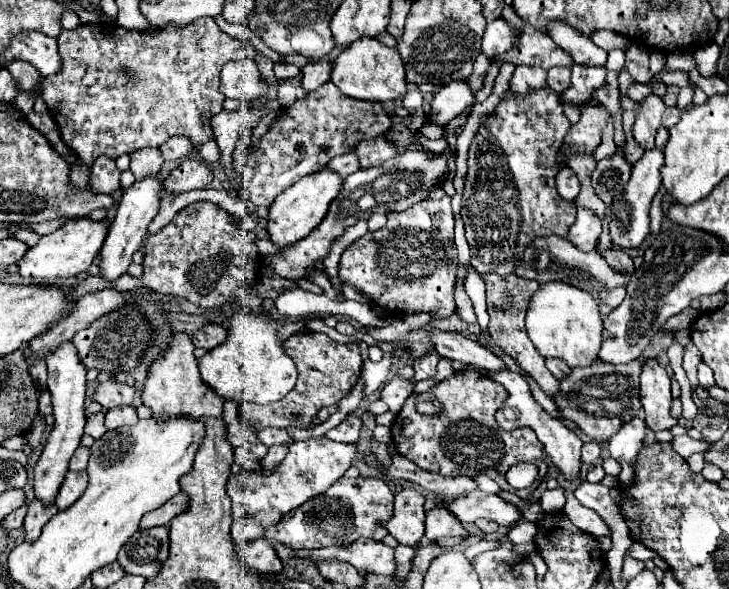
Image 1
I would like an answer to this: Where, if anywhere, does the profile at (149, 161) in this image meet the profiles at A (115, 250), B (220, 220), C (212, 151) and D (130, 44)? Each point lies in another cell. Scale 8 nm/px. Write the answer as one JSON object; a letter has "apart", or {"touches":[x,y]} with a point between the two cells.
{"A":{"touches":[146,177]},"B":"apart","C":"apart","D":{"touches":[144,148]}}

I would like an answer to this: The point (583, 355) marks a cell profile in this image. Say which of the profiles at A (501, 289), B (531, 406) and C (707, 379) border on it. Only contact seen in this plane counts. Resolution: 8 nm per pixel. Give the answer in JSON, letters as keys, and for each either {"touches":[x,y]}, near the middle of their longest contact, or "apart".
{"A":{"touches":[525,324]},"B":"apart","C":"apart"}

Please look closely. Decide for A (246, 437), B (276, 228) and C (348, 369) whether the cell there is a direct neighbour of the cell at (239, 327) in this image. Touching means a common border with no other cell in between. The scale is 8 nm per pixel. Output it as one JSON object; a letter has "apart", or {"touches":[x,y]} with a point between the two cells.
{"A":{"touches":[234,401]},"B":"apart","C":{"touches":[289,390]}}

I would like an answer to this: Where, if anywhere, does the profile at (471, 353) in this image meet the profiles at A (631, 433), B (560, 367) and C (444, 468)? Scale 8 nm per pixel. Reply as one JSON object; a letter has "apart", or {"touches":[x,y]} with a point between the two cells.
{"A":"apart","B":"apart","C":{"touches":[480,370]}}

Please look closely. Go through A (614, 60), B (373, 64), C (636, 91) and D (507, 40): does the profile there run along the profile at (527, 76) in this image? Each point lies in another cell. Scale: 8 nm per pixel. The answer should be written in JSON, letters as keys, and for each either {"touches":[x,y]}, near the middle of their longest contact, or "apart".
{"A":"apart","B":"apart","C":"apart","D":"apart"}

